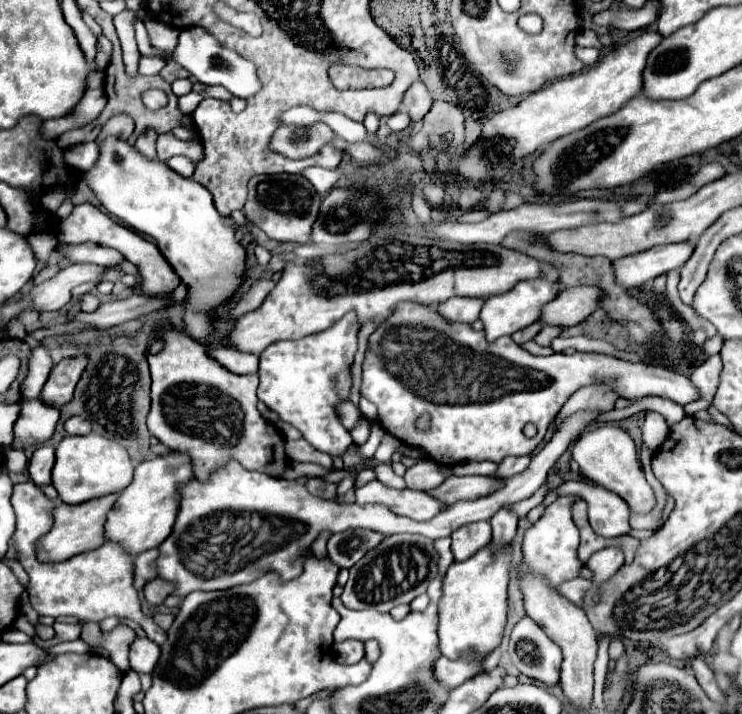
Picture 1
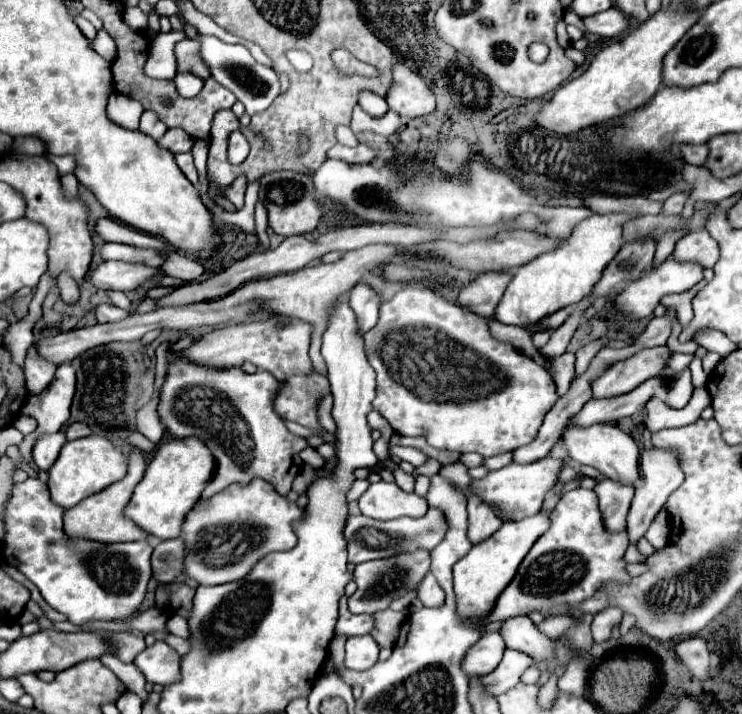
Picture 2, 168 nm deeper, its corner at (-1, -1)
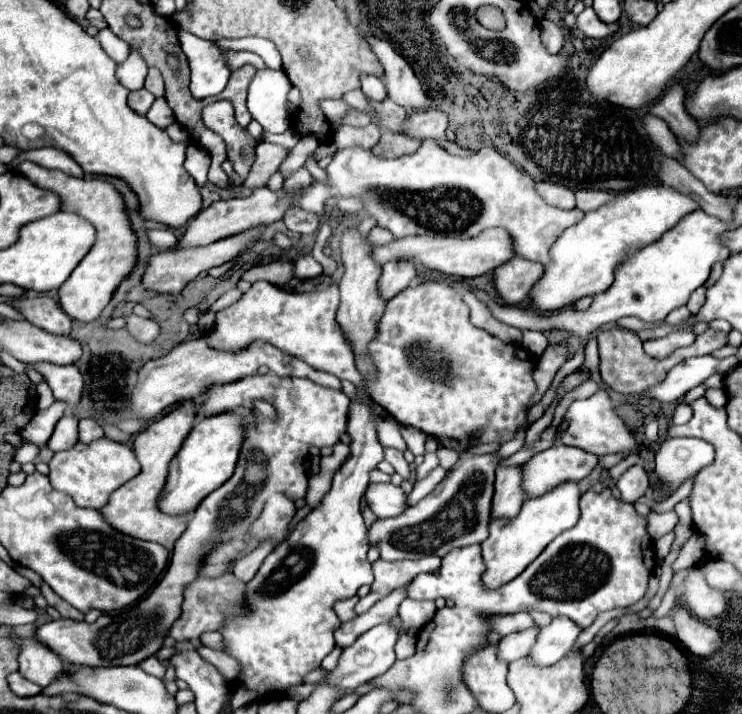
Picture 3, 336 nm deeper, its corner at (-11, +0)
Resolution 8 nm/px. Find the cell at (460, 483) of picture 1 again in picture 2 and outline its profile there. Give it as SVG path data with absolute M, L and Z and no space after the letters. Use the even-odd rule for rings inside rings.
M544 457L534 463L514 463L512 461L508 467L490 471L484 479L474 481L472 493L474 495L478 493L484 503L490 503L490 507L494 507L494 511L498 511L500 519L504 519L504 521L530 517L540 511L546 493L558 483L558 475L560 475L562 467L564 467L564 461L554 459L554 457Z

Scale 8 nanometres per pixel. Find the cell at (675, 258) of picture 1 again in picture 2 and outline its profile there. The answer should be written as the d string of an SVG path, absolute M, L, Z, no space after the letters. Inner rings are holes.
M698 229L690 231L676 243L674 257L682 261L694 259L696 263L702 263L702 267L714 267L714 263L720 259L720 247L706 229Z

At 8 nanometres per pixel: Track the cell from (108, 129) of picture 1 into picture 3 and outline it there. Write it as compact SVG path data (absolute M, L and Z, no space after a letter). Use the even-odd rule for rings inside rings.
M144 88L128 94L128 106L130 106L136 114L140 114L140 116L146 116L146 112L150 110L150 106L152 106L154 100L156 100L156 98L154 98L148 90L144 90Z

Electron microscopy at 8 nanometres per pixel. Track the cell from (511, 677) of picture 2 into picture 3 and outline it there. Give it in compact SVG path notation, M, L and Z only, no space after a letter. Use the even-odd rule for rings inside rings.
M558 616L548 626L540 628L540 634L526 658L536 666L552 666L572 648L578 634L580 628L570 622L570 618Z

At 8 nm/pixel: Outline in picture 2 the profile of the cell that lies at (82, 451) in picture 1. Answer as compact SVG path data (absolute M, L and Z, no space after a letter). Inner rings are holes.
M90 435L86 439L68 441L54 465L48 469L48 489L54 503L62 505L64 509L70 509L78 505L82 499L106 489L108 485L120 481L126 475L126 457L100 435Z

